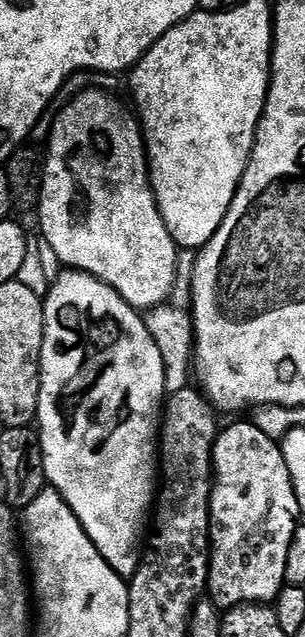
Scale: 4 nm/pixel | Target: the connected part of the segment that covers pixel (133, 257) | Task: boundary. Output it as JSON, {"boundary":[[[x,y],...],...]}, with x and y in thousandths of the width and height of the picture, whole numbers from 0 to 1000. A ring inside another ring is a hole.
{"boundary":[[[289,140],[279,146],[256,148],[226,165],[203,166],[197,179],[174,187],[170,204],[157,209],[157,242],[138,246],[138,262],[141,256],[144,286],[131,284],[125,290],[125,295],[131,294],[131,366],[144,370],[148,381],[170,389],[174,400],[200,410],[200,418],[266,422],[272,429],[315,435],[334,444],[361,449],[416,479],[430,479],[449,488],[482,488],[541,477],[554,471],[551,452],[564,447],[551,433],[564,429],[564,414],[577,410],[584,386],[551,367],[551,359],[541,358],[525,342],[495,289],[475,279],[472,284],[459,279],[459,259],[446,254],[446,228],[433,223],[433,196],[420,192],[403,168],[361,148],[338,146],[328,140]]]}

